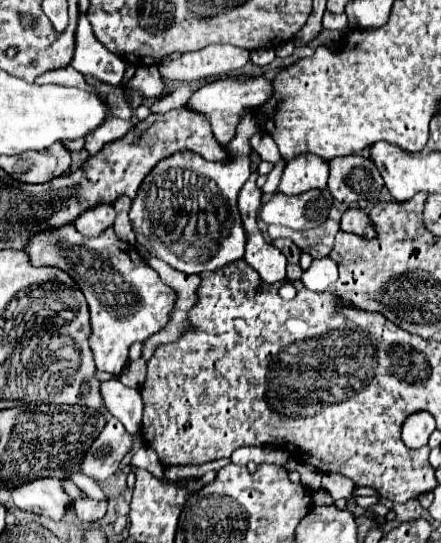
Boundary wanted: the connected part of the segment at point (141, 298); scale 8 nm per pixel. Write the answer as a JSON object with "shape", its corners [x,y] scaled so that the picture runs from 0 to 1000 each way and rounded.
{"shape":[[[156,411],[88,425],[70,436],[52,462],[75,492],[129,492],[161,506],[188,536],[206,573],[202,639],[224,683],[270,694],[288,672],[293,635],[333,624],[383,591],[397,562],[397,536],[374,525],[361,514],[361,503],[329,484],[315,462],[302,451],[279,448],[256,422],[243,422],[220,436],[193,436]]]}

